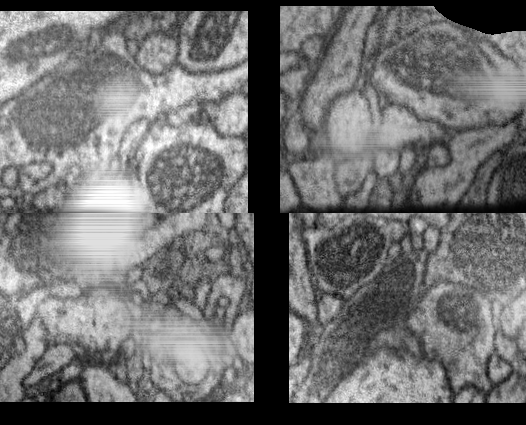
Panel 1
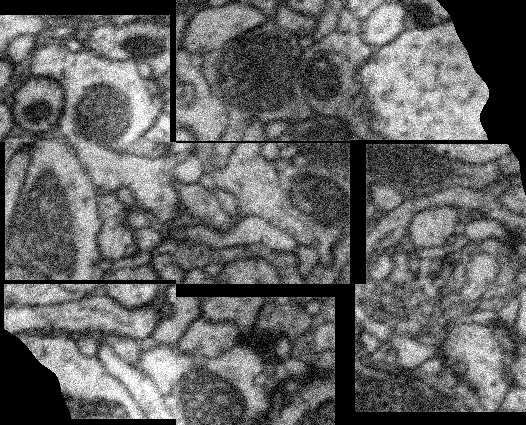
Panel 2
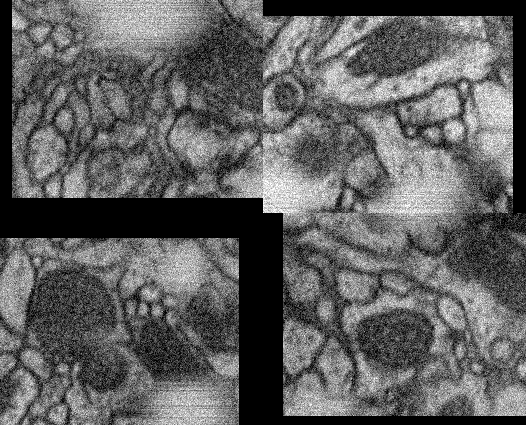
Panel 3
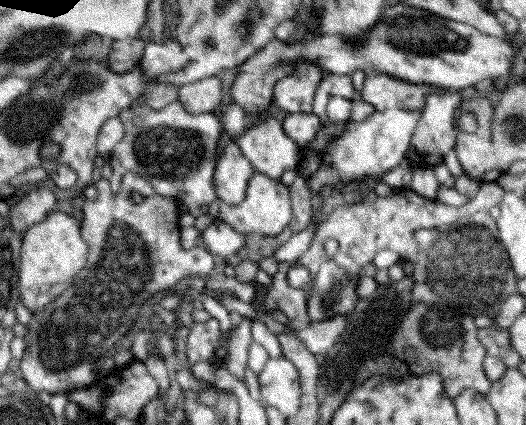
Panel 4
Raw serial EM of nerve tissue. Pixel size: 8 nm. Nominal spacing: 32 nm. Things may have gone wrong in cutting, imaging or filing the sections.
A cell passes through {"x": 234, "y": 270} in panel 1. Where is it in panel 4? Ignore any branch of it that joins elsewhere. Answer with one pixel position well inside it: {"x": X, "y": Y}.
{"x": 260, "y": 333}

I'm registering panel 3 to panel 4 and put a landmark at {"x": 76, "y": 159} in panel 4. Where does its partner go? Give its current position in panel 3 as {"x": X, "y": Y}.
{"x": 488, "y": 334}

